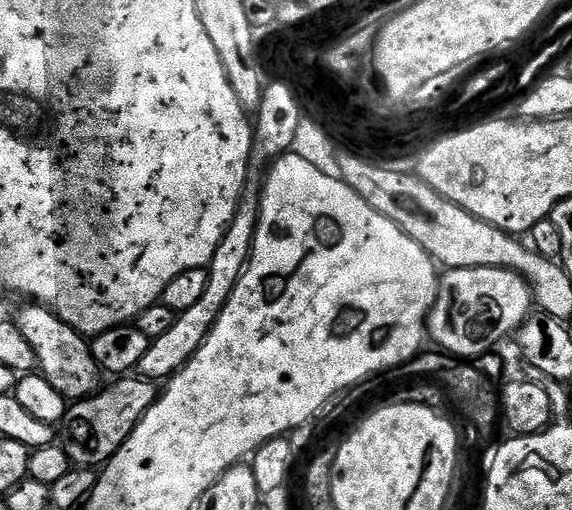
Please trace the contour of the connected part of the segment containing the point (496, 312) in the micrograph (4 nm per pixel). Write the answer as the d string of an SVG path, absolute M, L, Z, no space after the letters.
M487 266L447 269L445 273L441 275L434 307L426 319L426 329L429 341L455 354L458 357L455 359L478 360L474 358L500 345L531 317L530 286L519 274Z

